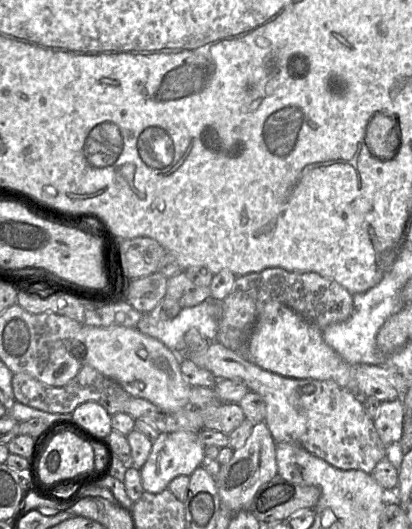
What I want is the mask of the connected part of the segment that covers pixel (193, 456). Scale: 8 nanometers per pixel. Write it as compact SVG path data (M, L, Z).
M176 431L160 433L157 439L153 441L146 463L140 469L144 492L160 493L167 489L169 483L177 476L191 476L198 467L201 467L202 460L205 457L204 447L198 437L198 432Z

